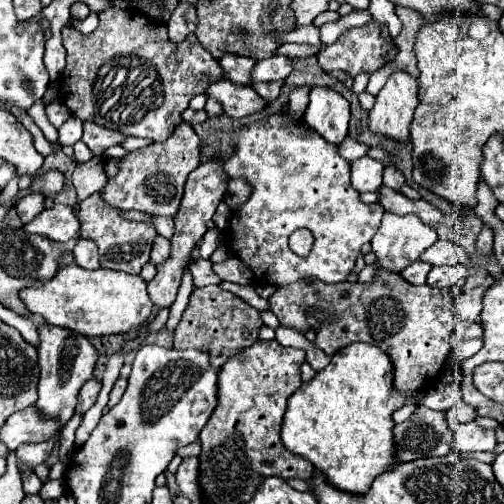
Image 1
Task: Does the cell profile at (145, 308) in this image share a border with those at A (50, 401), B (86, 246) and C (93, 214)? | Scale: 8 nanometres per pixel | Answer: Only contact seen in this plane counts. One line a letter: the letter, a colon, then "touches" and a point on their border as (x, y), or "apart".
A: touches (64, 328)
B: touches (86, 268)
C: touches (119, 270)

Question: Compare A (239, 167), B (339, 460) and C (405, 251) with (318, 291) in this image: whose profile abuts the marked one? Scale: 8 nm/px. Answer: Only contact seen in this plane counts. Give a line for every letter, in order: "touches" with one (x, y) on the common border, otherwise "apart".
A: touches (315, 278)
B: touches (389, 360)
C: touches (389, 272)

